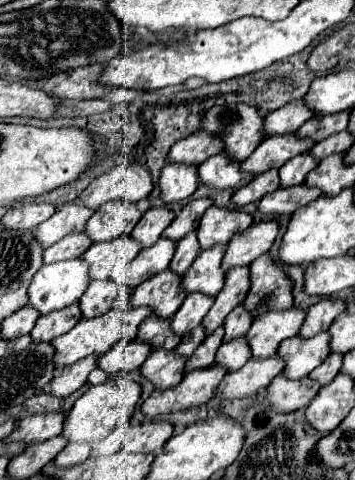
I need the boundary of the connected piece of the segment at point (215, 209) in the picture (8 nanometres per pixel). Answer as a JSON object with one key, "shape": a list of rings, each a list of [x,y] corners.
{"shape":[[[211,206],[203,214],[201,224],[197,228],[199,244],[203,250],[213,248],[217,244],[227,244],[233,238],[233,234],[247,230],[251,224],[253,224],[251,214],[221,206]]]}

